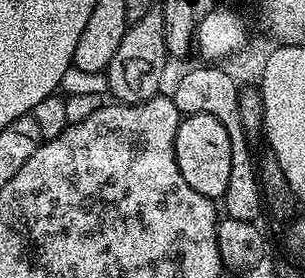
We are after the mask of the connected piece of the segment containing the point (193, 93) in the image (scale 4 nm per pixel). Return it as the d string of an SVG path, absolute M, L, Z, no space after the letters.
M200 63L197 69L188 67L179 82L178 91L172 95L172 101L178 107L181 115L189 113L205 113L214 115L222 127L226 127L226 135L230 135L230 183L226 183L226 191L222 198L222 209L227 216L243 221L256 221L259 213L262 213L260 200L260 184L256 178L256 162L254 153L248 150L250 138L244 132L242 119L238 115L238 95L241 86L237 81L226 75L221 66L216 63Z

